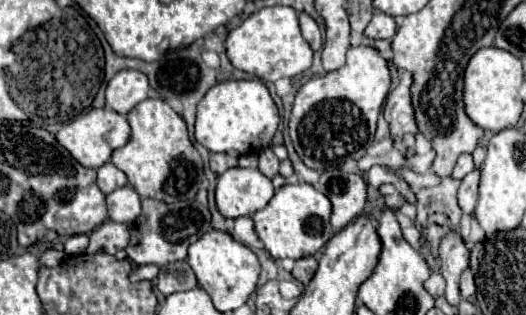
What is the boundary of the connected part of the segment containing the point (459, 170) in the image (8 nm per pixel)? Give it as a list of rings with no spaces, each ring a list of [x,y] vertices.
[[[462,155],[454,167],[454,173],[452,173],[452,179],[462,179],[464,175],[468,175],[470,171],[474,169],[472,165],[472,155]]]

